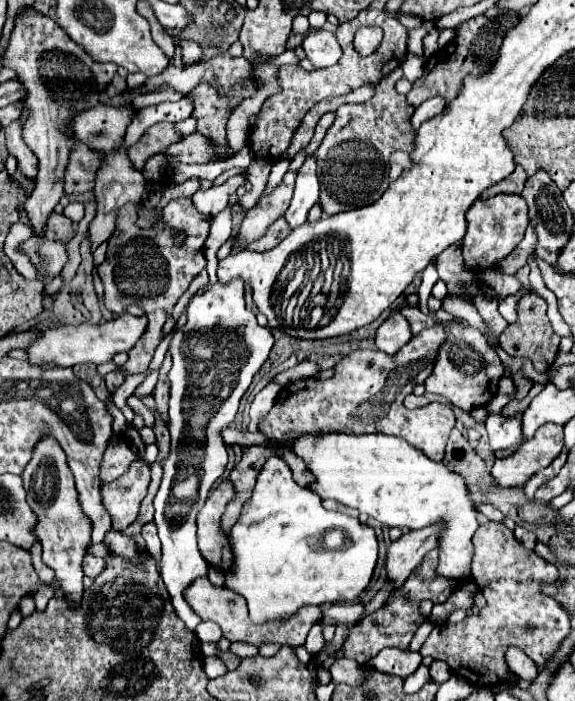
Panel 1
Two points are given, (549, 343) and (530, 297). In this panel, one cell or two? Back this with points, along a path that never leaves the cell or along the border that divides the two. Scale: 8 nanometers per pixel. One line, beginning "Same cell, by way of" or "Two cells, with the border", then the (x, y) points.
Same cell, by way of (543, 338), (539, 311)

